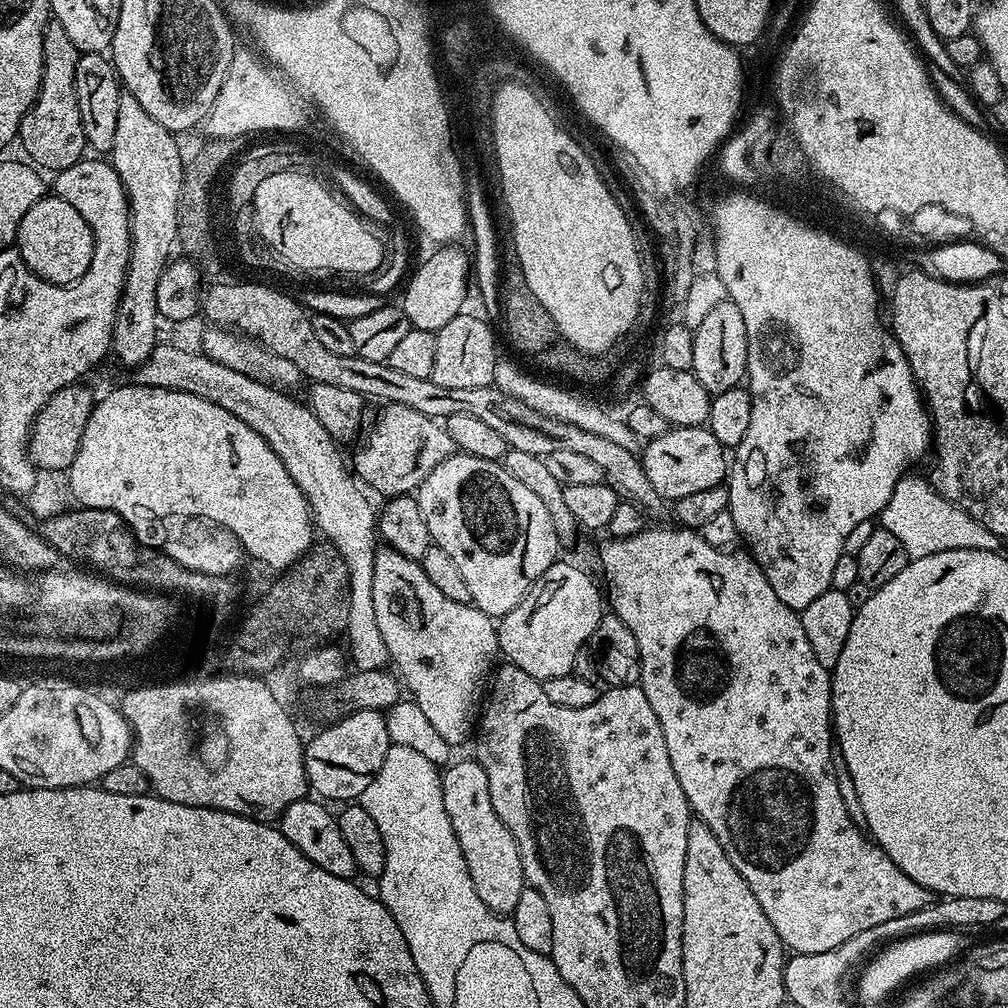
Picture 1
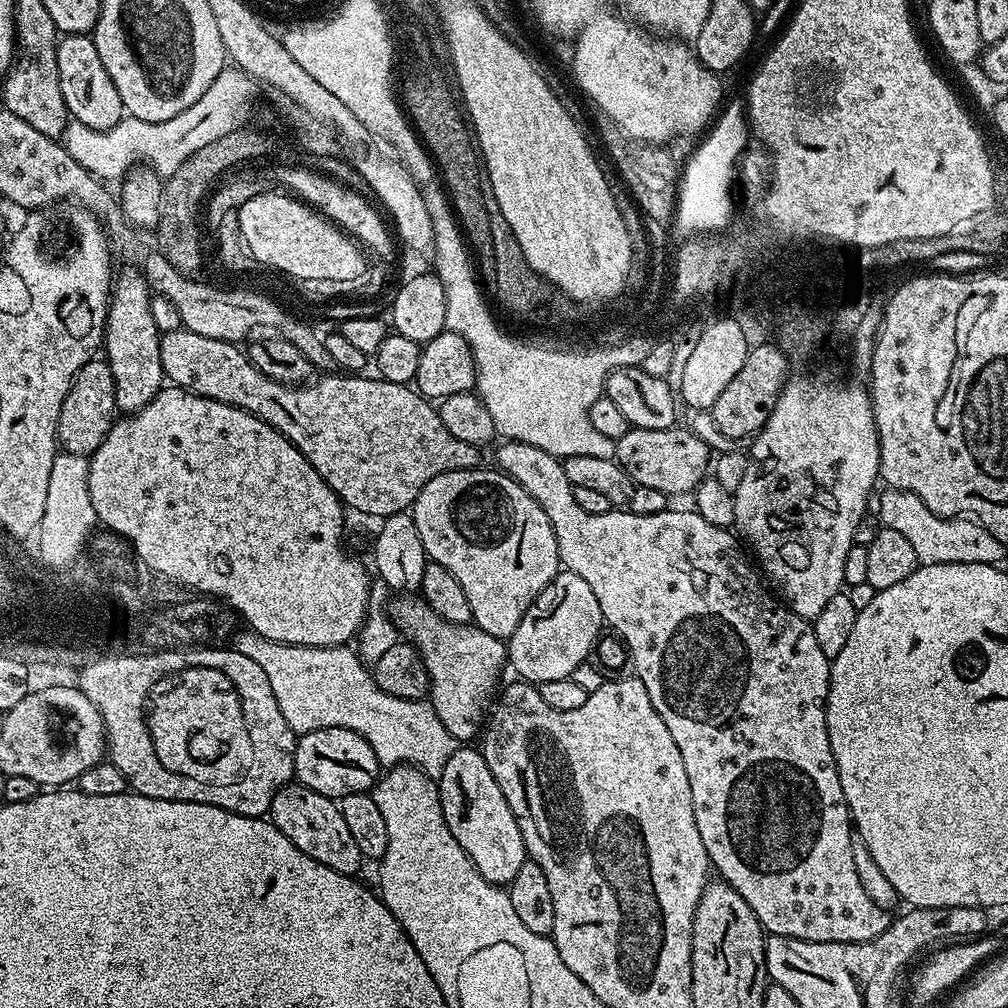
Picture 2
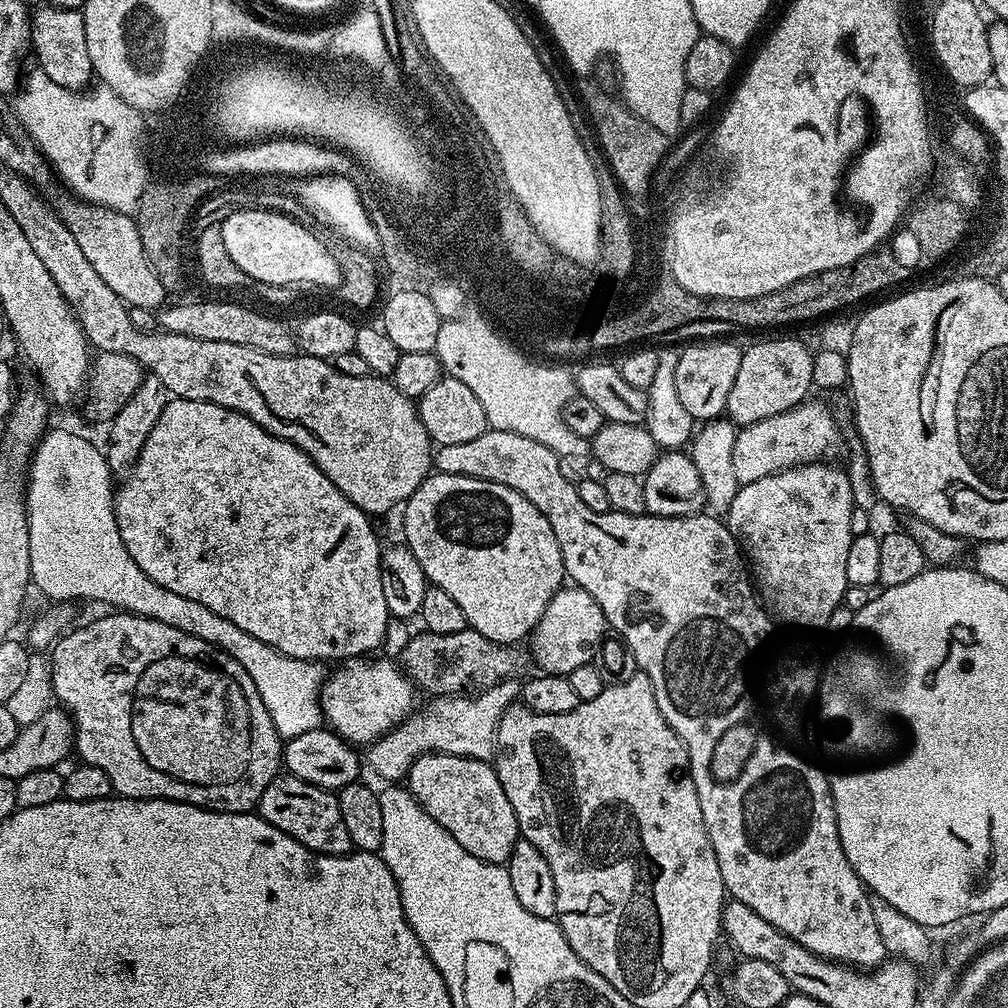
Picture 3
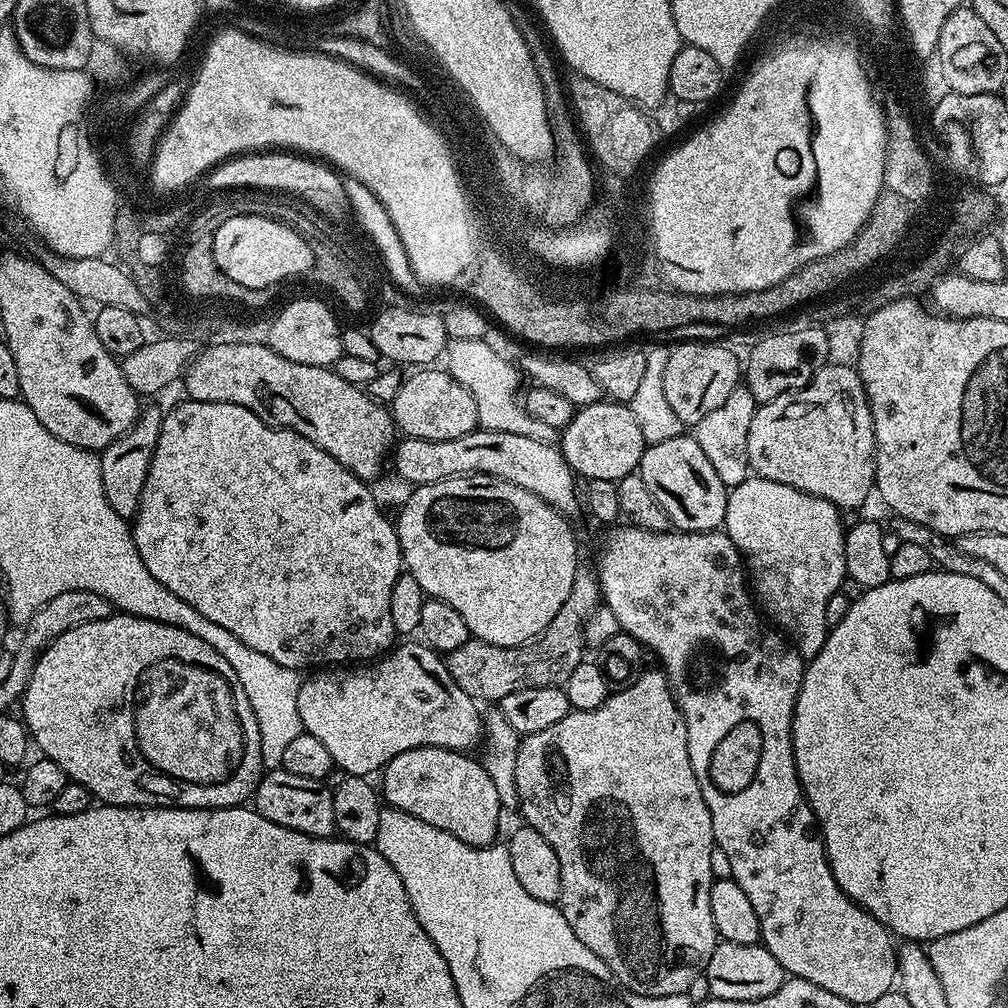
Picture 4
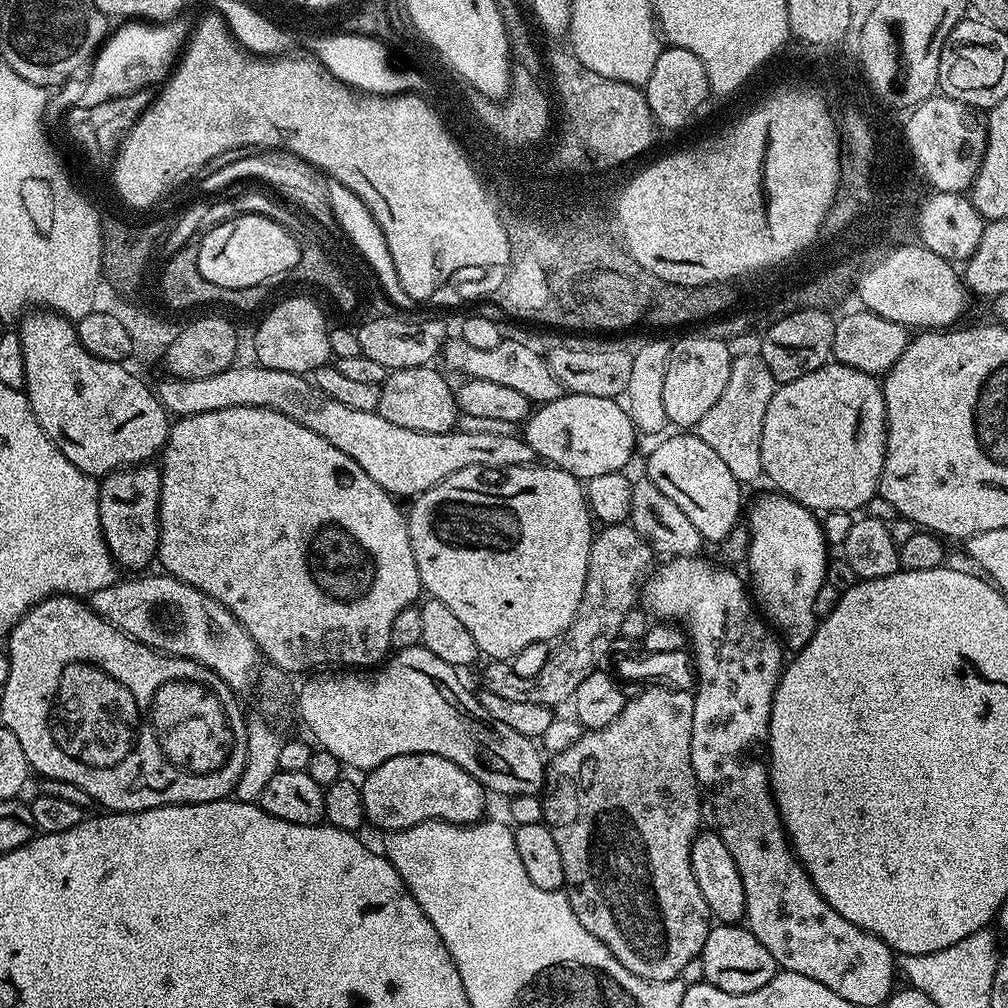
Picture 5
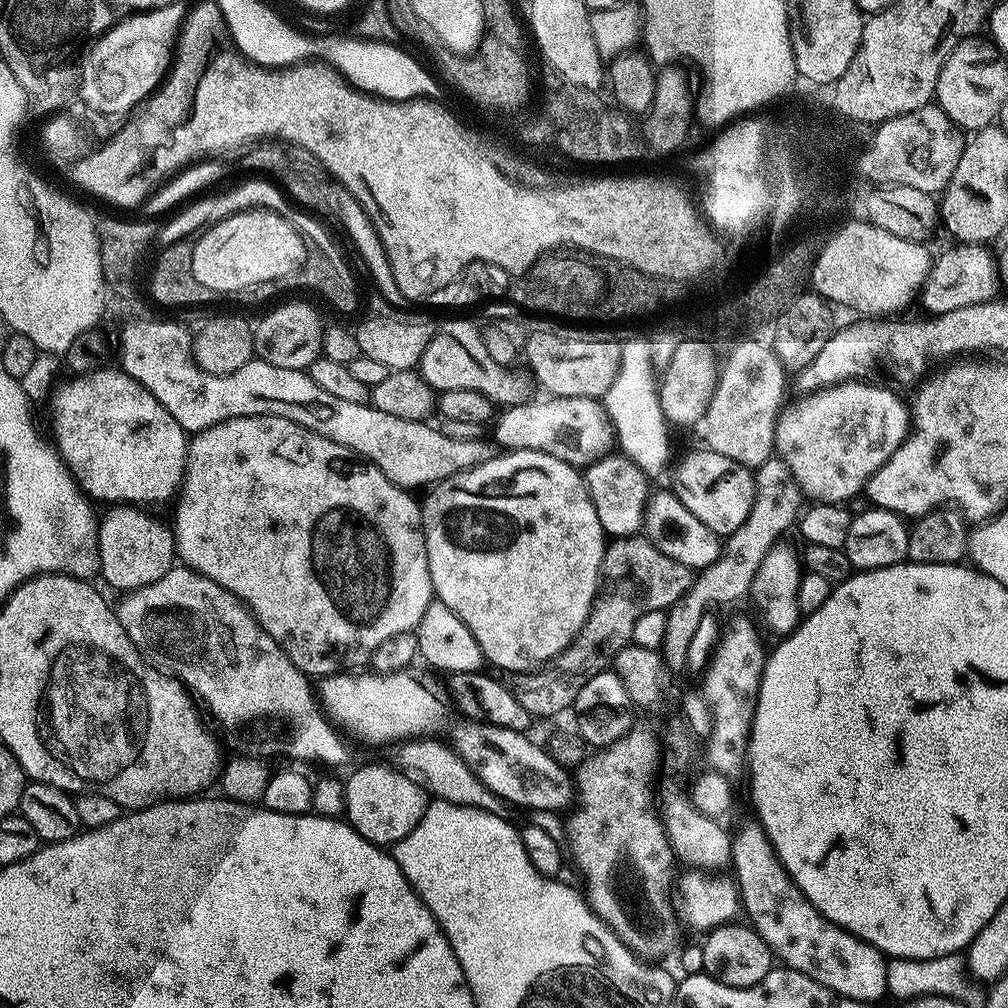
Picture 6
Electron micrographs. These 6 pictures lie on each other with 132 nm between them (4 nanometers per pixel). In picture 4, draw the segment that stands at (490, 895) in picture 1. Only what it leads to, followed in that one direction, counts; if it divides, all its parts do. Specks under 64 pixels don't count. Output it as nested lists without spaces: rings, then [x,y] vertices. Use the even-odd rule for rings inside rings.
[[[422,746],[414,750],[406,750],[398,754],[389,764],[384,765],[384,788],[382,800],[387,807],[397,808],[414,818],[422,818],[422,822],[430,822],[430,826],[438,826],[438,830],[446,830],[446,834],[454,834],[462,842],[475,848],[487,848],[497,839],[499,830],[500,799],[498,790],[475,755],[455,752],[449,748]]]

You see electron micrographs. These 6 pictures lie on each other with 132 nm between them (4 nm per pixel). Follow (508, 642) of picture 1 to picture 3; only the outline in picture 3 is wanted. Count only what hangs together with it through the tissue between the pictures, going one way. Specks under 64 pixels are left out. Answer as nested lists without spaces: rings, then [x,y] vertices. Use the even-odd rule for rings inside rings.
[[[575,586],[561,587],[560,591],[550,598],[542,618],[536,624],[530,637],[530,656],[541,673],[553,676],[567,676],[597,659],[598,649],[606,636],[606,621],[602,606],[594,602],[586,590]]]

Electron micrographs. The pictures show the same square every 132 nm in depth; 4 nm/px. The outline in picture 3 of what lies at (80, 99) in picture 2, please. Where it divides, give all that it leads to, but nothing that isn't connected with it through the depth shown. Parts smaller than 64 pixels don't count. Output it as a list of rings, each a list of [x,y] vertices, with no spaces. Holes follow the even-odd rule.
[[[45,8],[32,12],[32,46],[36,52],[35,63],[46,74],[46,78],[66,86],[66,90],[78,92],[93,83],[94,73],[90,62],[90,50],[86,50],[86,26],[83,11],[74,8]]]

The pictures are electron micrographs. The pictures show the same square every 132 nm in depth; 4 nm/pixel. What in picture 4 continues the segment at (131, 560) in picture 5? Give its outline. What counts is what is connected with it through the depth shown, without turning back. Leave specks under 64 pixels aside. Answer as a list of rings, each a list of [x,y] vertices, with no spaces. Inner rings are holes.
[[[145,407],[132,423],[132,428],[99,453],[102,490],[106,490],[106,502],[110,502],[110,510],[114,510],[114,514],[125,518],[135,517],[138,502],[142,498],[142,486],[146,486],[146,474],[158,446],[158,434],[162,430],[163,421],[164,412],[161,409]]]

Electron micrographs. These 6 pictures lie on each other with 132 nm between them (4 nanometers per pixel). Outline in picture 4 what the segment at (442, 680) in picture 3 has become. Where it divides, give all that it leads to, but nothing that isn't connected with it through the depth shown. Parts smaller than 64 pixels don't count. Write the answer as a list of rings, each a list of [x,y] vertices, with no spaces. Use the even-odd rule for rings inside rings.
[[[577,567],[570,598],[562,602],[562,610],[554,614],[554,622],[546,626],[544,635],[535,641],[534,646],[503,648],[490,642],[469,638],[462,646],[458,646],[458,650],[447,653],[446,663],[450,674],[454,682],[458,682],[458,686],[462,686],[462,690],[466,690],[466,694],[470,694],[470,698],[477,702],[498,702],[506,698],[506,694],[514,694],[514,690],[538,686],[563,686],[570,678],[570,674],[574,674],[574,666],[578,666],[580,661],[585,659],[584,629],[588,626],[589,618],[601,604],[597,569]]]

